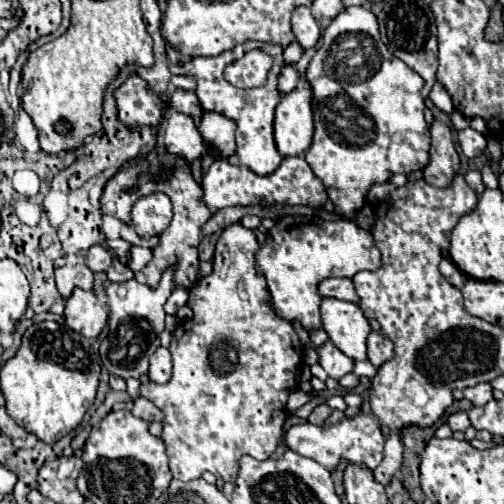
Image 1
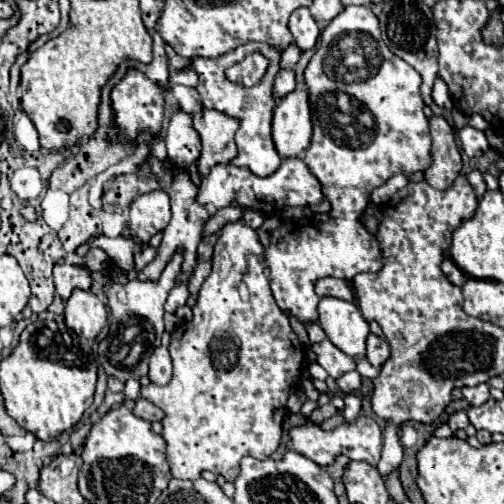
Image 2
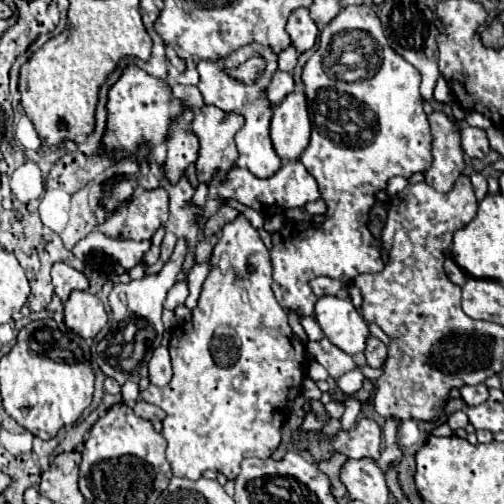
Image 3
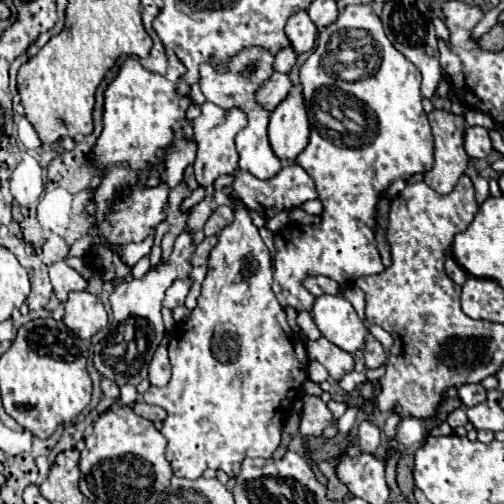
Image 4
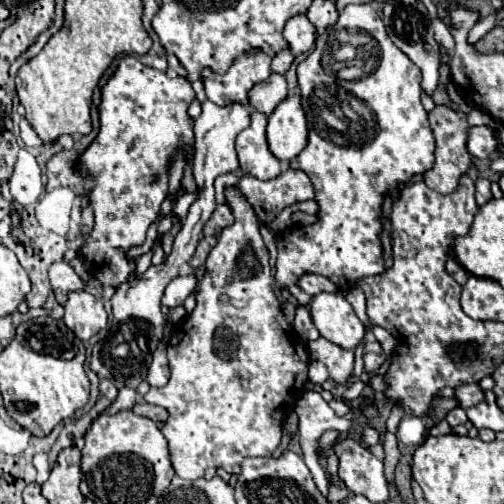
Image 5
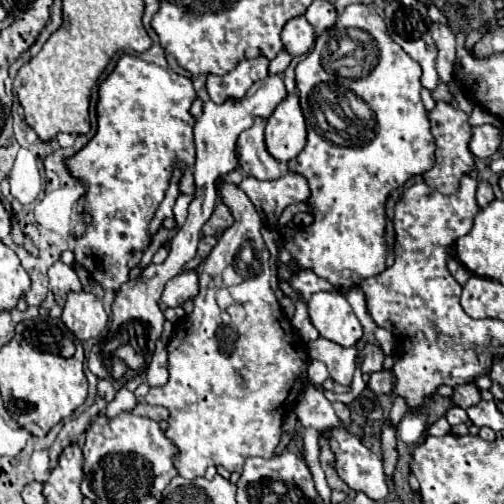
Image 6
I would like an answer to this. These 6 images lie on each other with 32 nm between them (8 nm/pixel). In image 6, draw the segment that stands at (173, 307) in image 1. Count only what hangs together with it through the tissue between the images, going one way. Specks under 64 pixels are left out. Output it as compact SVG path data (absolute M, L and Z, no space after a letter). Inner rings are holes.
M186 272L186 274L178 274L176 278L172 278L164 292L162 292L162 302L166 306L182 306L188 298L194 298L198 292L198 274Z

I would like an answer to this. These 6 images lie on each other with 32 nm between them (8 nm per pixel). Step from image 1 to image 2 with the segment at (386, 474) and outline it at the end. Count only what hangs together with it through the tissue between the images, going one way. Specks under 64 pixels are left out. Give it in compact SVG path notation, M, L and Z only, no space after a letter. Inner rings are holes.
M384 428L384 450L382 450L382 460L376 466L380 478L386 482L386 478L390 476L390 472L398 470L400 462L402 462L402 450L404 446L400 444L398 438L398 428Z

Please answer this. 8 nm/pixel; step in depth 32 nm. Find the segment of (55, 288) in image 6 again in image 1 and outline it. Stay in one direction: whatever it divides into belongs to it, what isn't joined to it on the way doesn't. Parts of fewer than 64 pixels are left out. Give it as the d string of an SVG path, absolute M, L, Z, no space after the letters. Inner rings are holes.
M84 262L74 264L74 266L56 268L54 274L56 274L58 292L64 298L68 298L76 286L82 290L92 290L92 286L94 286L94 272Z

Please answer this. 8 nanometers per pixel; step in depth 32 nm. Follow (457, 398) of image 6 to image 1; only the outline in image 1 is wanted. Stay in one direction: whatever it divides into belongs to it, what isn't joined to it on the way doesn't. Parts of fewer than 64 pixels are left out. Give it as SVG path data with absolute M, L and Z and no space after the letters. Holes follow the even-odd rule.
M476 384L472 388L464 390L464 396L474 404L474 406L484 406L488 404L494 396L492 396L492 386L490 384Z

